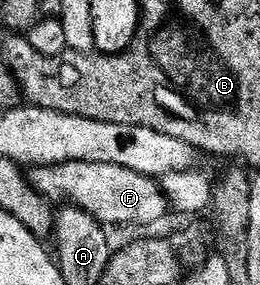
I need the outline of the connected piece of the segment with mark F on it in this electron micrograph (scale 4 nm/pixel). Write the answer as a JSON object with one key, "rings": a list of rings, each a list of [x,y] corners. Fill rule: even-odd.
{"rings":[[[64,162],[30,168],[28,179],[45,200],[65,202],[84,210],[104,226],[139,224],[146,228],[149,224],[160,223],[166,212],[171,211],[170,202],[155,177],[136,174],[136,170],[124,170],[124,166],[112,166],[108,162]]]}

